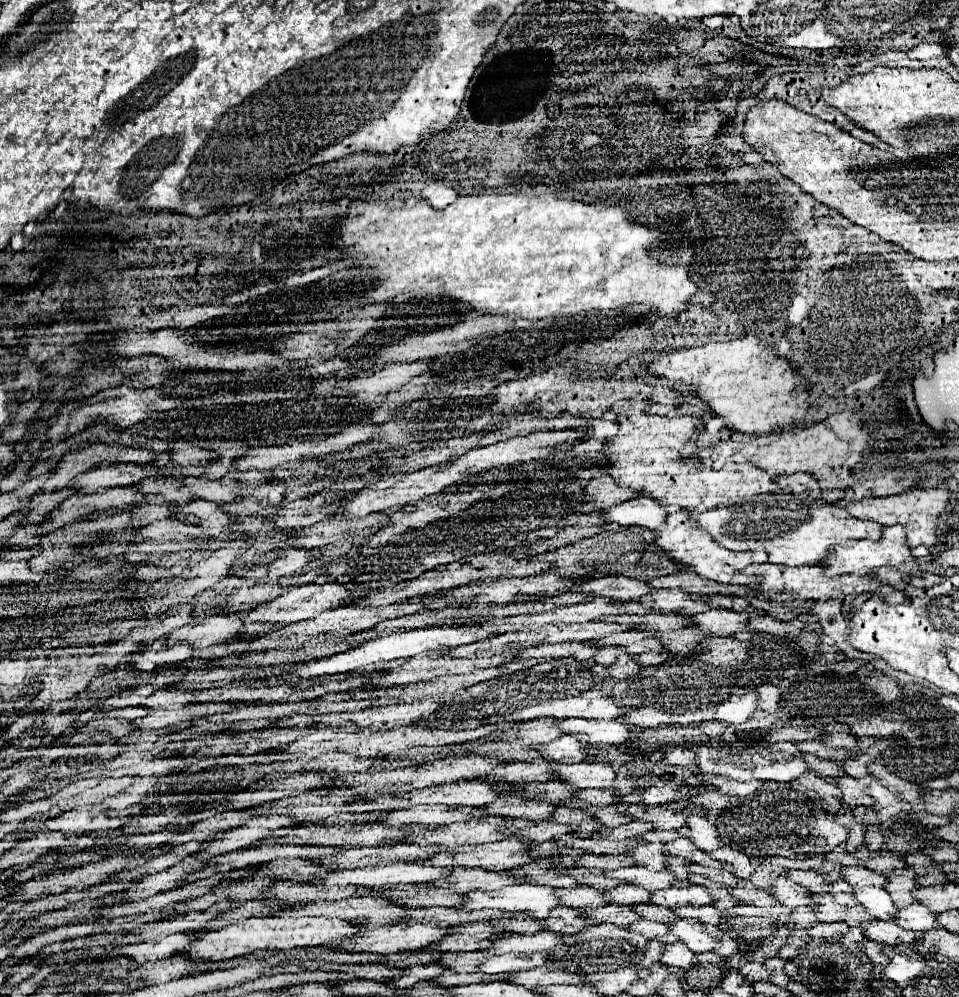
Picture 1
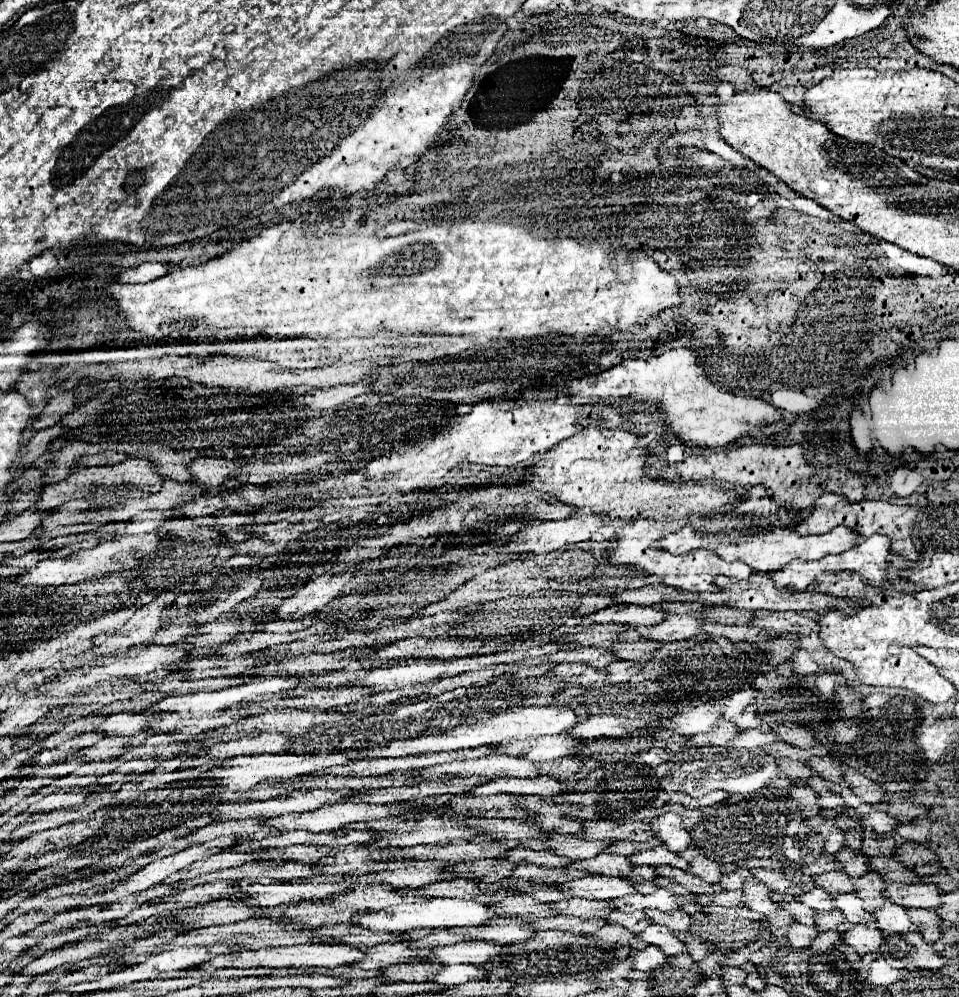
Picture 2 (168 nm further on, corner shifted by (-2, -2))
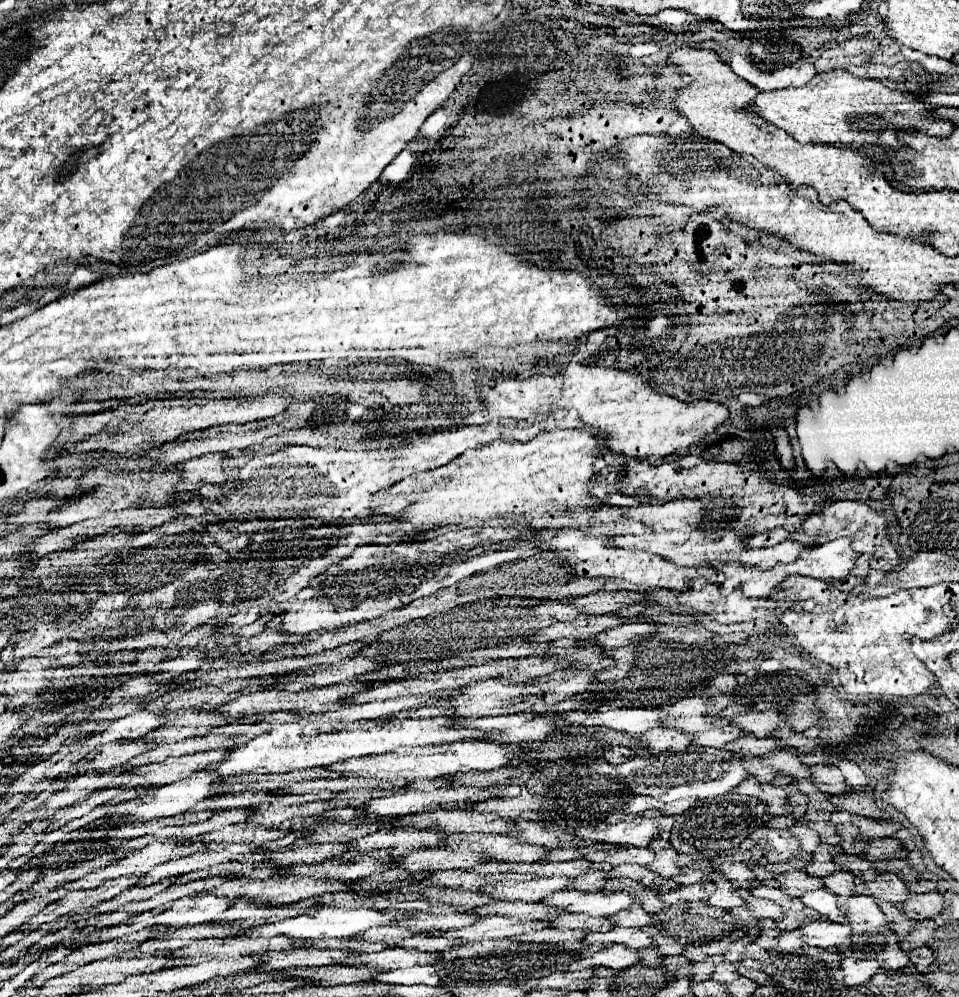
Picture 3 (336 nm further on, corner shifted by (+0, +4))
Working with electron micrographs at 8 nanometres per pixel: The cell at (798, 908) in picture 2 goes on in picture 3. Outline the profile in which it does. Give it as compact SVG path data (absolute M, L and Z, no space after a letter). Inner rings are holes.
M740 889L740 895L748 901L748 909L754 913L757 919L772 918L774 920L780 918L783 913L782 907L767 899L758 899L752 895L750 889Z

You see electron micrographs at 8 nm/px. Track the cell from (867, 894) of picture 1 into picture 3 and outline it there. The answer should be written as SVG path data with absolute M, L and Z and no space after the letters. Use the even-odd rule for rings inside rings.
M818 889L818 891L808 891L802 893L800 899L806 903L806 907L818 911L820 915L828 917L828 921L834 923L846 923L846 911L838 905L838 895L830 893L826 889Z

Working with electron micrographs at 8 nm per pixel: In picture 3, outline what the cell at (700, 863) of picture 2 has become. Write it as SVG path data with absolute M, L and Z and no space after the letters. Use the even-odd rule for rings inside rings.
M654 839L650 849L656 851L656 861L648 865L648 869L664 875L664 877L676 877L682 873L682 867L678 865L680 853L670 845L668 839Z

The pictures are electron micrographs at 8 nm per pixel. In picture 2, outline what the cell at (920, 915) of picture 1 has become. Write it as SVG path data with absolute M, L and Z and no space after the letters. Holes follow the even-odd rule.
M886 901L882 907L874 909L872 917L874 917L878 929L882 933L886 933L886 935L890 935L890 933L906 933L906 931L914 929L914 925L910 923L910 919L906 915L906 909L900 907L900 905L894 905L892 901Z

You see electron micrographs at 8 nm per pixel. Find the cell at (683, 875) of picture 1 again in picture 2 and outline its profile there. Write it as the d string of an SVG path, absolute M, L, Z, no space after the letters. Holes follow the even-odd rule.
M637 865L633 868L633 871L627 876L627 878L633 882L636 881L639 883L654 880L657 877L654 869L655 867L652 866Z

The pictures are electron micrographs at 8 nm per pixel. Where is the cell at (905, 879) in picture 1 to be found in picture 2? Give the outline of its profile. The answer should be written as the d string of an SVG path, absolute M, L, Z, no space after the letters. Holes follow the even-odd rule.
M868 873L868 875L864 875L864 877L860 877L860 879L854 879L854 893L858 895L858 897L864 897L864 899L868 899L868 901L872 901L872 903L878 903L878 905L882 905L886 899L882 897L882 879L880 879L880 875L876 875L876 873Z

